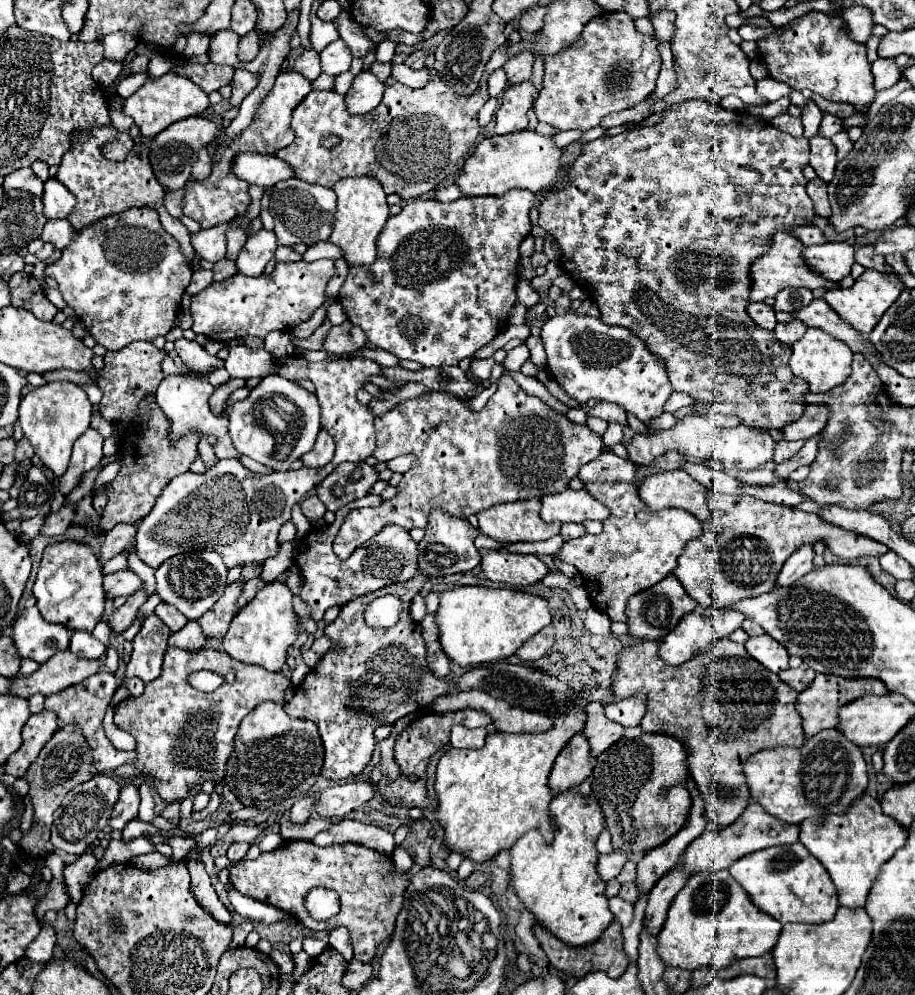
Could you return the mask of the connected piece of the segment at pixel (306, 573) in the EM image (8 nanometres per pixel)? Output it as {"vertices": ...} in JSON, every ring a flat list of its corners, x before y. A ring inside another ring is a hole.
{"vertices":[[365,495,363,499,355,499,355,503,349,503,347,507,343,507,335,513,337,515,335,523,331,523,321,533,309,533,297,545,295,565,299,567,301,577,303,577,303,587,301,587,299,597,307,603,311,619,321,621,329,607,335,607,335,605,343,607,345,603,349,603,361,595,373,593,373,591,393,585,393,583,409,581,415,575,415,571,417,571,417,543,409,537,409,533,403,527,397,527,397,525,391,527,393,531,387,539,387,545,381,545,379,539,377,539,377,545,365,543,363,547,357,547,355,553,347,561,341,561,333,553,331,545,333,545,333,539,335,539,341,523,343,523,343,517,353,509,377,507,377,505,381,505,381,497,377,497,377,495]]}

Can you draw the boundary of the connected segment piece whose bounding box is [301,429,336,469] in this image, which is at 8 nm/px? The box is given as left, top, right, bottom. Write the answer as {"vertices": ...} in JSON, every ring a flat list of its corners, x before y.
{"vertices":[[321,429,319,432,316,443,311,451,307,455,303,455,303,465,305,467,313,467,313,469,319,469,323,465,327,465,335,453,336,445,334,439,325,431]]}

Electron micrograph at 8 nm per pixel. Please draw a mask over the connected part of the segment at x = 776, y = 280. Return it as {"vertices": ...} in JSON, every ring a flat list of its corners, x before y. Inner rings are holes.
{"vertices":[[777,231,773,235,773,245,771,251,765,251,755,263,751,263,751,303,753,301,763,301,765,297,775,297,777,291,785,287,807,287,807,289,817,289,817,287,827,287,827,289,837,289,835,283,823,279,821,275,813,273,801,259,803,243,795,239,787,231]]}

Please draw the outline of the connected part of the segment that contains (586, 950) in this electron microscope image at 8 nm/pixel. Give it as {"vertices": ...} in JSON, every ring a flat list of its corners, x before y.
{"vertices":[[613,921,605,929,605,933,601,935,601,939,595,941,595,943,591,943,591,945,587,945,587,947,569,947,569,945,565,945,563,941,559,941,557,937,553,937,549,931,545,931,539,925,533,925,533,931,535,931,535,935,537,935,539,943,541,943,541,949,545,951,549,963,555,969,559,969,559,971,563,971,567,975,573,975,577,979,581,979,583,975,587,975,591,971,603,971,609,977,617,979,617,977,621,977,625,973,625,969,629,965,627,955,623,953,623,937,621,937,621,925,619,925,619,921]]}

